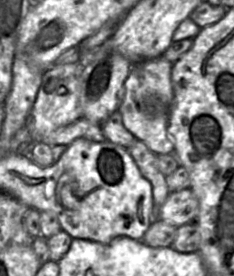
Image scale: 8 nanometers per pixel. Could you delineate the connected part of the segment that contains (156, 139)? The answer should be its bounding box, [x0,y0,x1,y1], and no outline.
[118,57,174,155]

